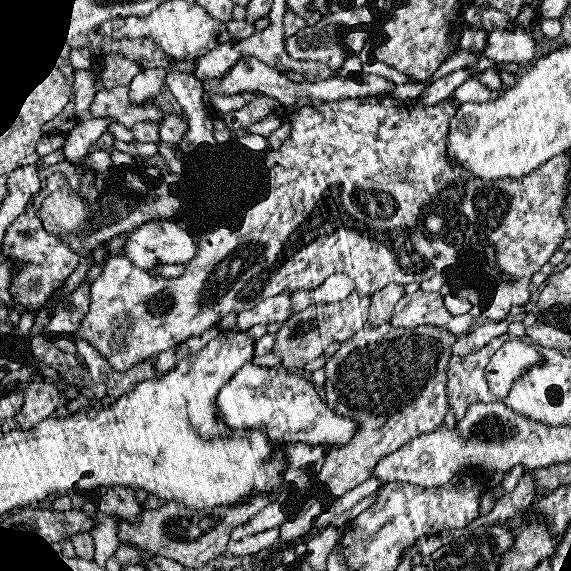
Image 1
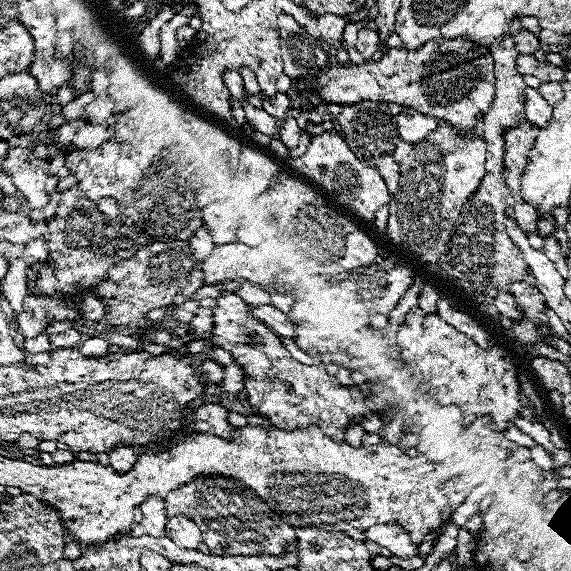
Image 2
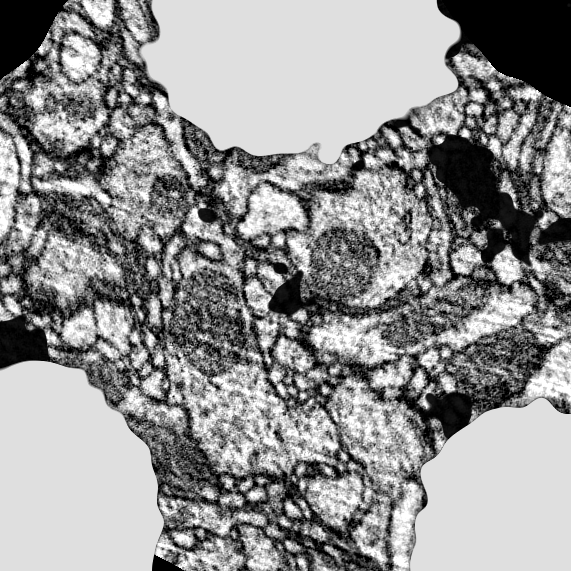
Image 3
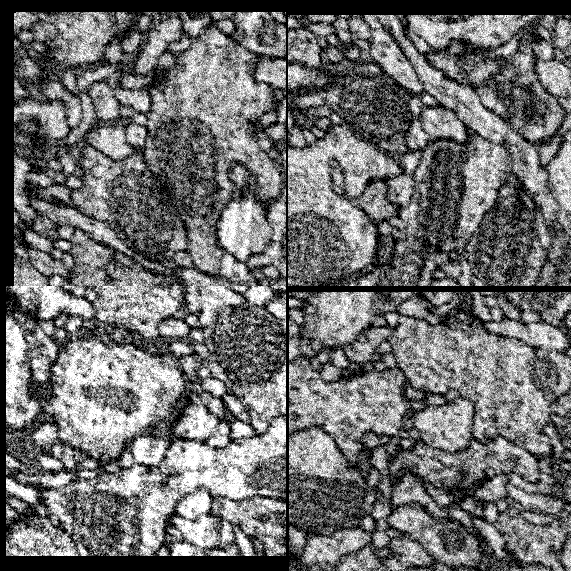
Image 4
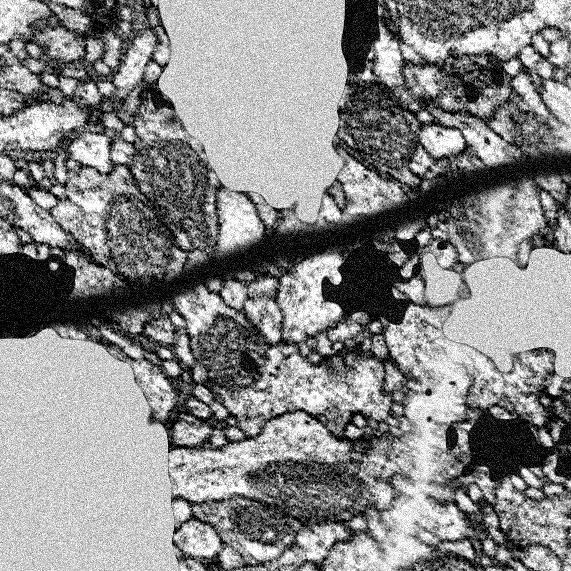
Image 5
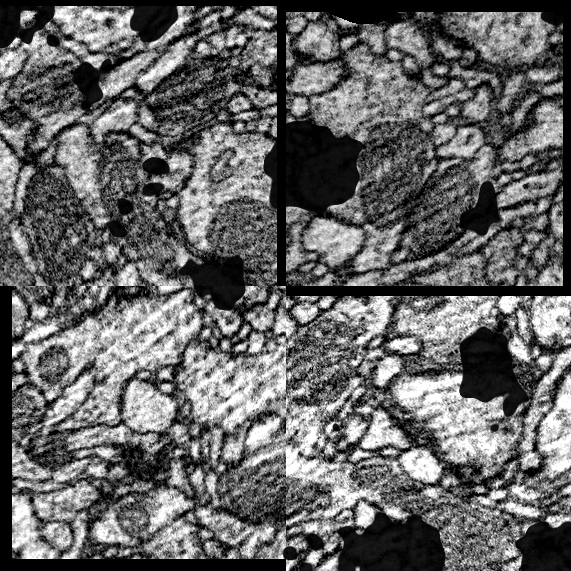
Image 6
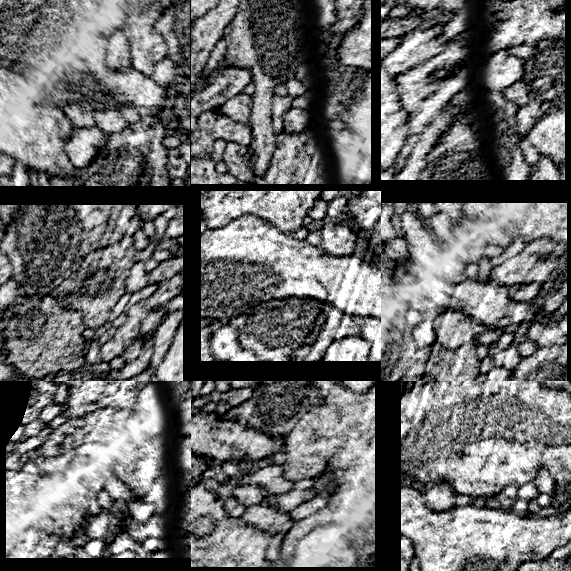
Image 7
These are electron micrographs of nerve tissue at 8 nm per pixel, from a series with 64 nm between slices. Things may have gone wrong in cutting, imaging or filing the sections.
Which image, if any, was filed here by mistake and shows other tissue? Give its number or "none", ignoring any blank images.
1

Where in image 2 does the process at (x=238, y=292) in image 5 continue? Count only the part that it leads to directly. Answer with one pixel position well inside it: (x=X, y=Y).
(x=254, y=295)

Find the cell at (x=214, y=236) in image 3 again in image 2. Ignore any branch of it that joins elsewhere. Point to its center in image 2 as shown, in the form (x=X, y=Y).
(x=283, y=389)

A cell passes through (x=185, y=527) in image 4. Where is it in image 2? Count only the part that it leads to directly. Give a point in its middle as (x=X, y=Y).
(x=182, y=531)

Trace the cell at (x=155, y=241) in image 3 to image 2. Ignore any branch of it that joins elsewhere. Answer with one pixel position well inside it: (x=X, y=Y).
(x=185, y=312)

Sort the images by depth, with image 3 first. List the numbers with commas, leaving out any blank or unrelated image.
3, 6, 4, 5, 7, 2

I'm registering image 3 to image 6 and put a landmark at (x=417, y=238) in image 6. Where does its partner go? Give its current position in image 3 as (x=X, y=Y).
(x=214, y=155)

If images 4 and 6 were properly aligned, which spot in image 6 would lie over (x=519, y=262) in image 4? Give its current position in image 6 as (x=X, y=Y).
(x=45, y=244)

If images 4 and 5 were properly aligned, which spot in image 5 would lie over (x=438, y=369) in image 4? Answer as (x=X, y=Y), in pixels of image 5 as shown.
(x=427, y=352)

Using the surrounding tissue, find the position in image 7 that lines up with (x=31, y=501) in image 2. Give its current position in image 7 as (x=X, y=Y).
(x=543, y=562)

